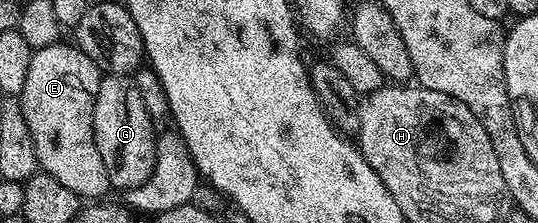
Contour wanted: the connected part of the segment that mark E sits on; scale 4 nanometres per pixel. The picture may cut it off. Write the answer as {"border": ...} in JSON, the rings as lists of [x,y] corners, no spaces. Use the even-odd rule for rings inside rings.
{"border":[[[56,44],[32,53],[29,77],[25,80],[25,88],[21,95],[25,120],[29,124],[29,132],[33,132],[33,144],[37,148],[37,160],[42,173],[65,184],[65,188],[69,188],[69,192],[76,194],[80,200],[99,200],[106,190],[112,189],[109,172],[105,172],[105,160],[101,160],[101,152],[97,152],[93,128],[95,97],[99,91],[101,71],[78,46],[63,45]]]}

